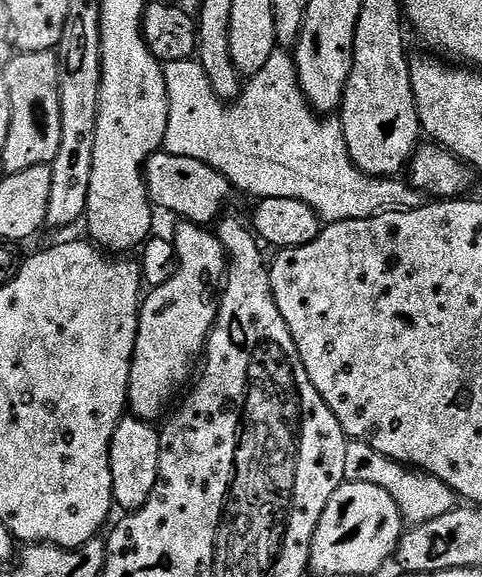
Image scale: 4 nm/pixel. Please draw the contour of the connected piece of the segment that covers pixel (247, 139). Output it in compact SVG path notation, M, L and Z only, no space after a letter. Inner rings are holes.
M276 49L268 59L268 65L260 71L260 73L251 76L243 86L238 98L232 102L225 103L218 98L208 75L203 71L203 67L197 60L185 59L182 62L170 62L163 66L165 73L165 87L168 89L169 97L169 121L168 129L165 133L165 141L163 148L172 153L174 156L192 157L201 163L208 164L210 168L216 169L230 183L233 190L238 190L256 197L255 199L275 199L276 197L284 197L285 200L300 200L318 213L319 220L327 223L339 223L346 220L368 220L374 216L382 216L384 213L390 212L412 212L416 208L424 205L424 197L421 192L415 191L407 182L392 177L380 178L377 176L366 176L350 159L347 149L347 141L344 140L344 131L342 120L339 116L320 117L315 113L314 109L307 102L303 95L303 91L299 87L298 71L295 69L293 56L284 49Z

